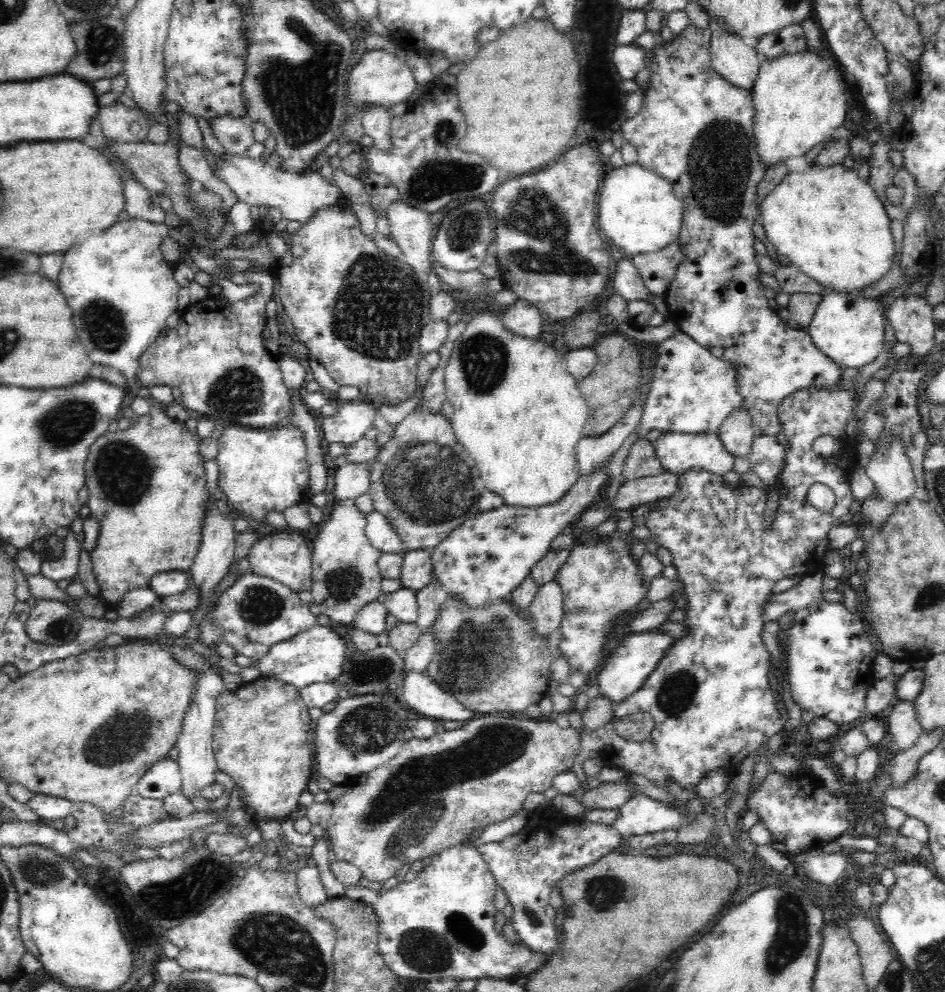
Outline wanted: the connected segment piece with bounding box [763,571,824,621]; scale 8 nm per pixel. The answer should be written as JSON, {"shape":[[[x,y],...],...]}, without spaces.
{"shape":[[[823,571],[805,575],[797,586],[784,592],[772,593],[764,608],[763,619],[778,621],[782,615],[788,615],[790,612],[796,614],[801,609],[810,608],[812,603],[821,601],[824,592],[822,576]]]}

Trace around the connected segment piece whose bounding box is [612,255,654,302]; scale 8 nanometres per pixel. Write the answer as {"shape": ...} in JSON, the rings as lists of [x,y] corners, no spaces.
{"shape":[[[625,256],[616,262],[616,271],[612,276],[613,292],[632,302],[654,298],[646,288],[641,274],[630,256]]]}

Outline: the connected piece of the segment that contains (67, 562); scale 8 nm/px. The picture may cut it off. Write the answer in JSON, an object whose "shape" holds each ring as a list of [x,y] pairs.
{"shape":[[[71,525],[68,526],[64,539],[64,554],[52,562],[42,561],[40,566],[40,573],[54,582],[66,580],[66,578],[76,578],[77,574],[80,543],[78,543],[77,534],[71,529]]]}

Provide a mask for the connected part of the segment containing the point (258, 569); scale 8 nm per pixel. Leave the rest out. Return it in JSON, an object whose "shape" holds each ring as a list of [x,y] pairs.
{"shape":[[[294,534],[294,544],[298,550],[293,554],[278,554],[272,546],[270,535],[259,538],[247,554],[250,572],[258,576],[267,576],[280,581],[294,592],[310,591],[312,586],[312,554],[302,538],[302,534]]]}

